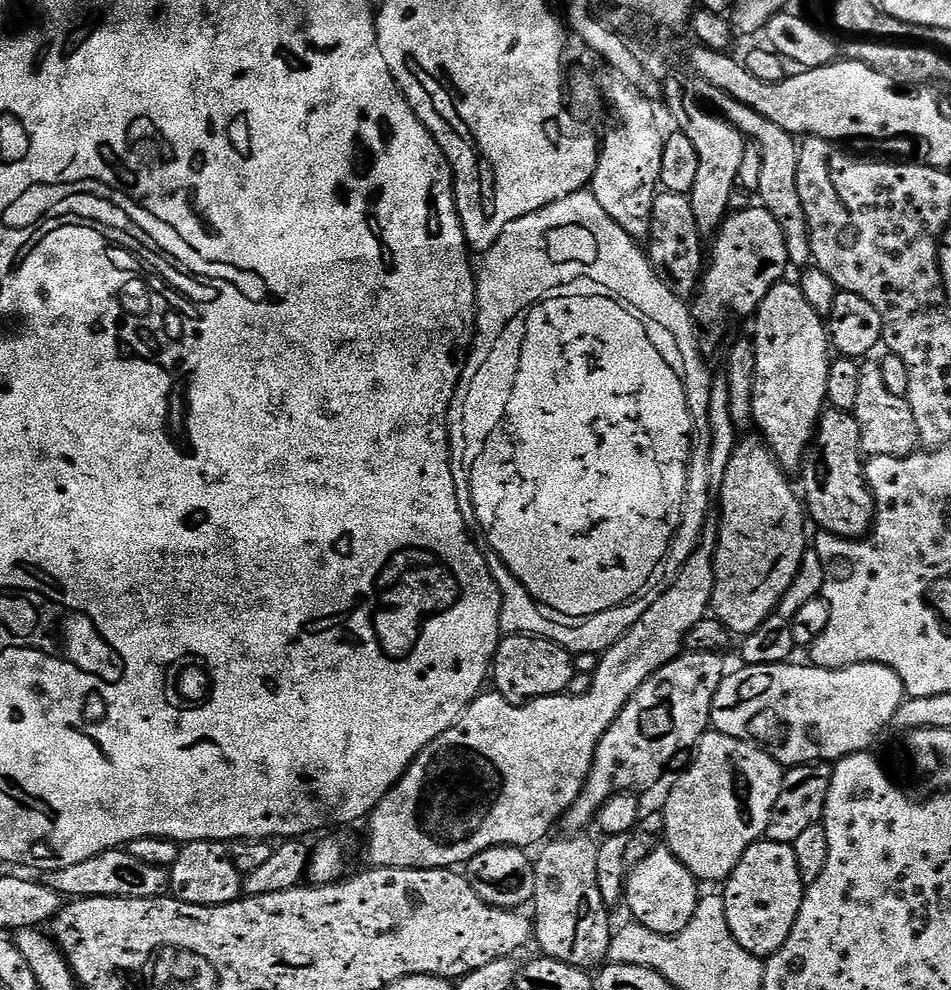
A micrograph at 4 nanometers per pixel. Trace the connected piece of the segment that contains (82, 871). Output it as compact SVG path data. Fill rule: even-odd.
M113 850L94 854L86 862L77 862L75 866L59 868L56 872L44 872L43 883L59 892L61 897L85 900L86 898L154 898L168 892L168 869L154 866L134 858L126 850Z

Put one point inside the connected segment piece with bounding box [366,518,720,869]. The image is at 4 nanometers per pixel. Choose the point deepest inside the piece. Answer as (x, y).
(505, 772)

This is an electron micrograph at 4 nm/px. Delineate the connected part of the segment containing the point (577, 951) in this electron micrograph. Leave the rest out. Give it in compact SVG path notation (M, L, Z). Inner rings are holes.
M588 834L563 835L549 839L534 860L534 944L558 962L596 970L608 959L614 931L614 924L608 921L609 905L602 902L598 891L598 844L584 836Z

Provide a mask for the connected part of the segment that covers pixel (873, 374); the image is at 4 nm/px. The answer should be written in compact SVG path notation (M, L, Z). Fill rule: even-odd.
M864 362L858 378L858 402L854 415L860 427L860 451L865 457L911 456L921 447L918 422L914 422L914 410L910 410L907 398L893 394L882 378L879 363Z

